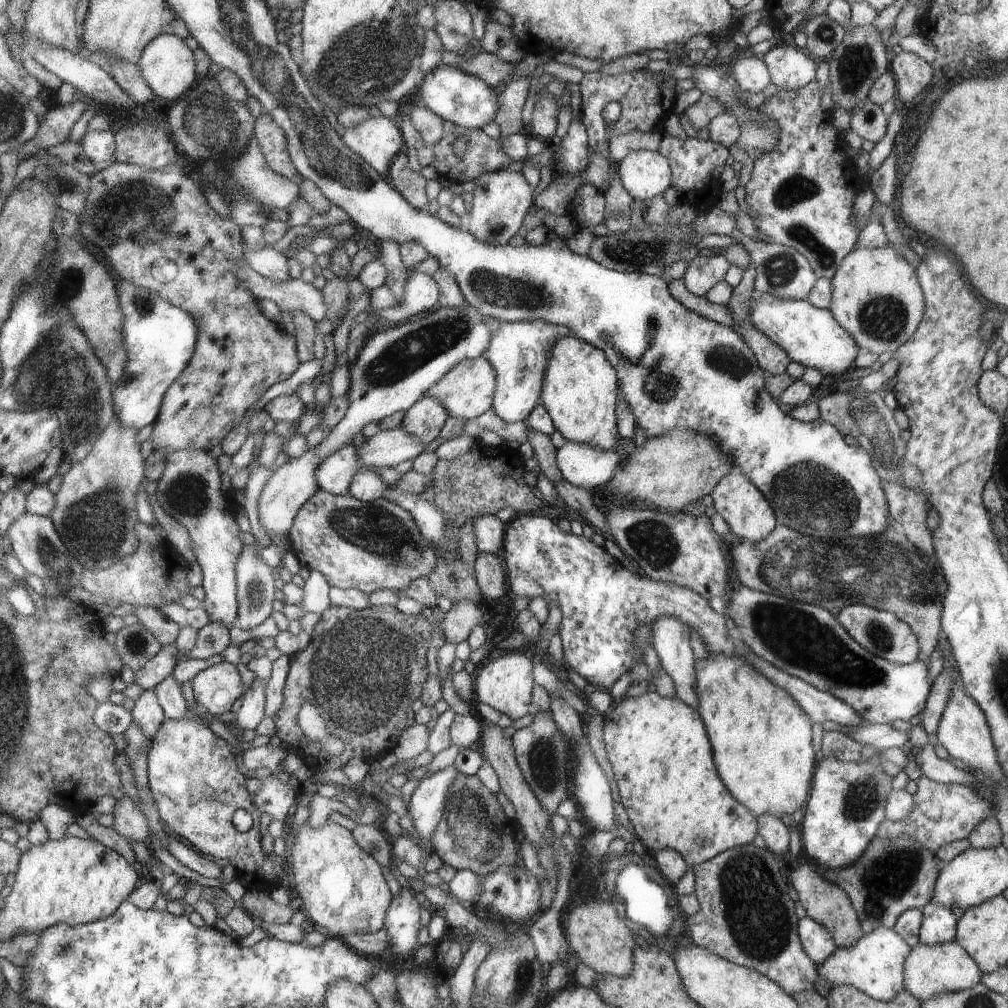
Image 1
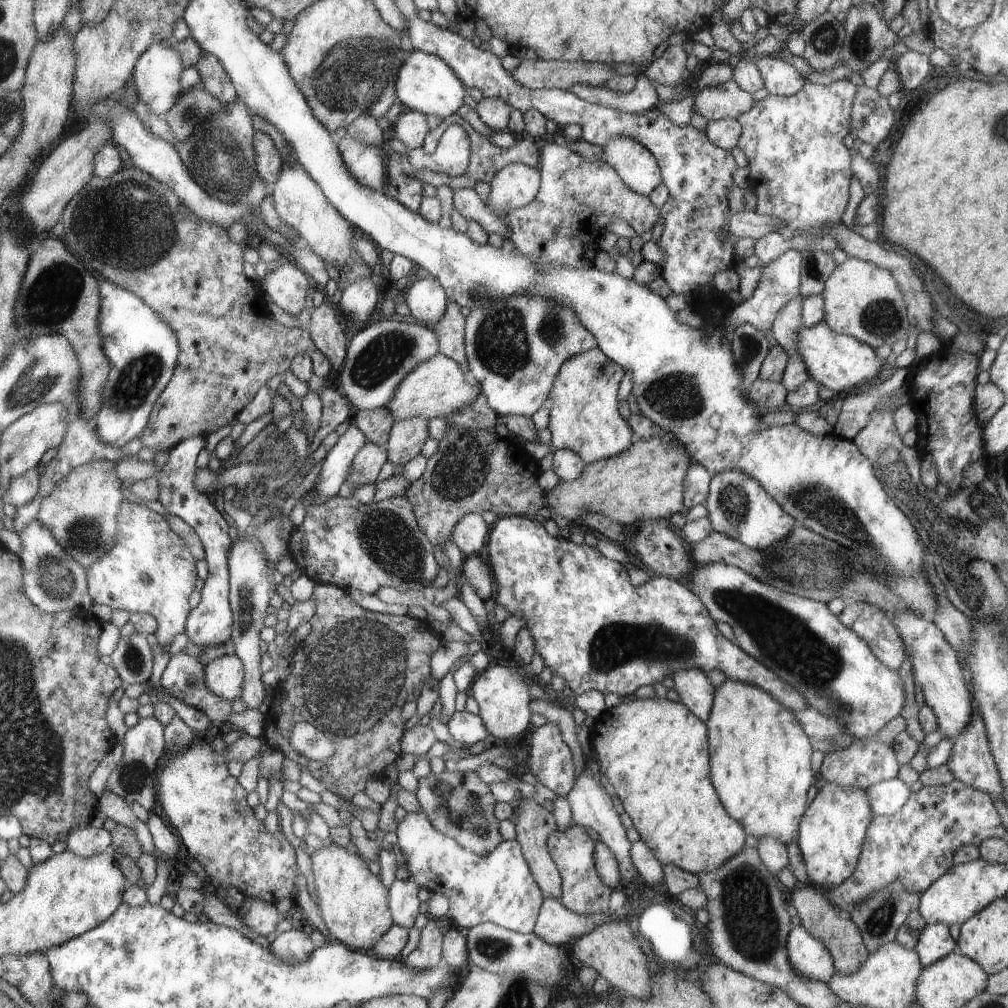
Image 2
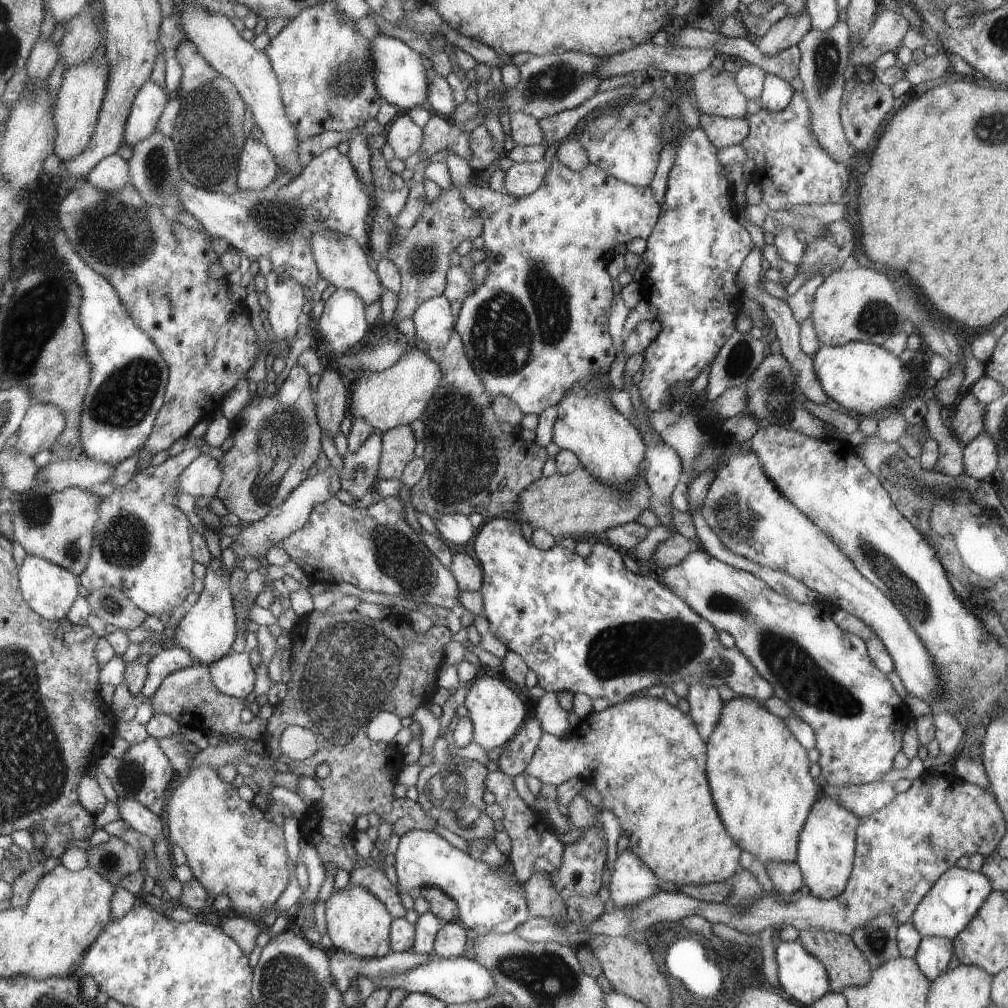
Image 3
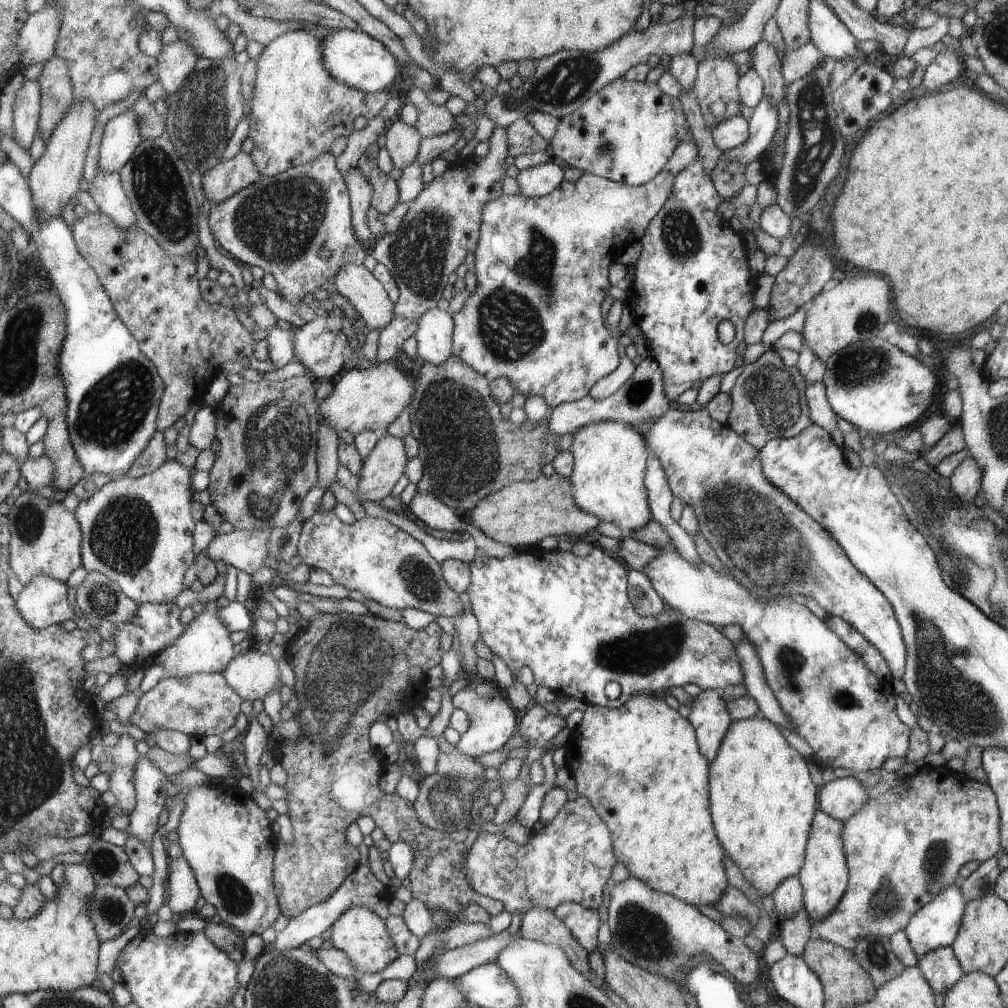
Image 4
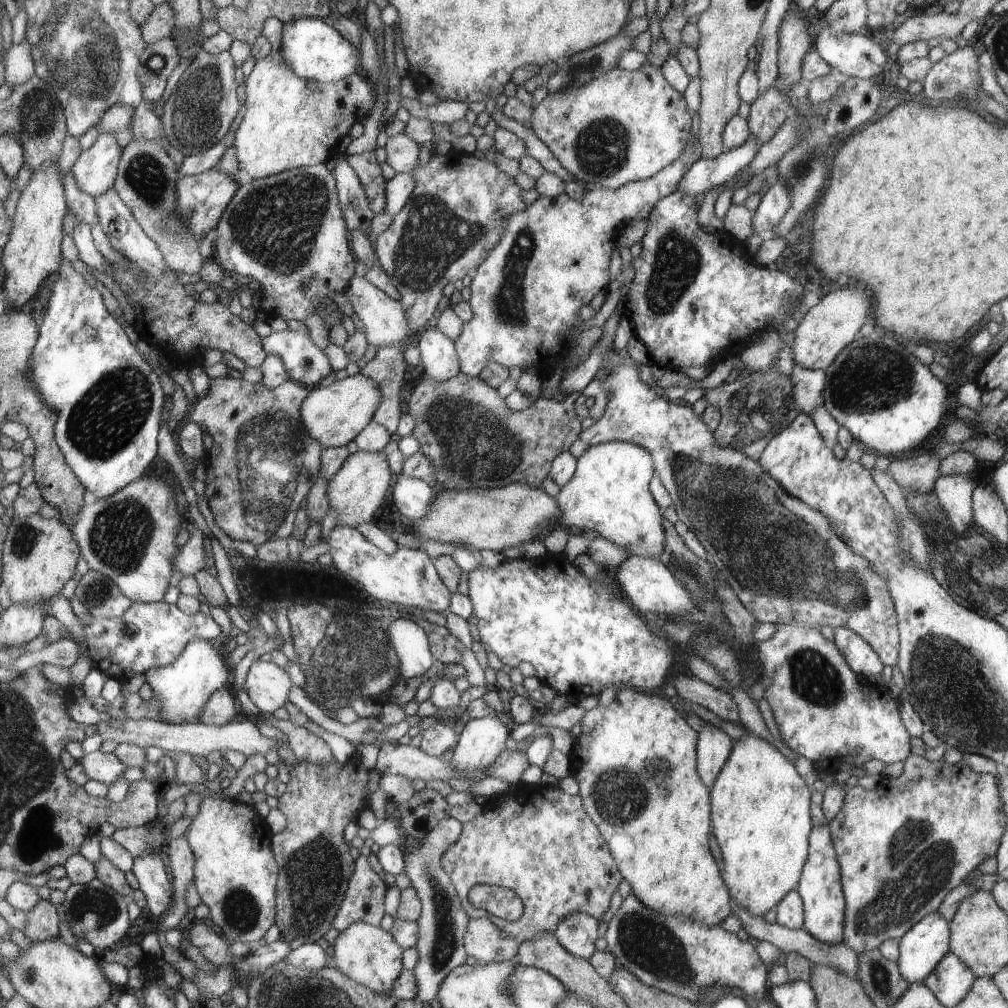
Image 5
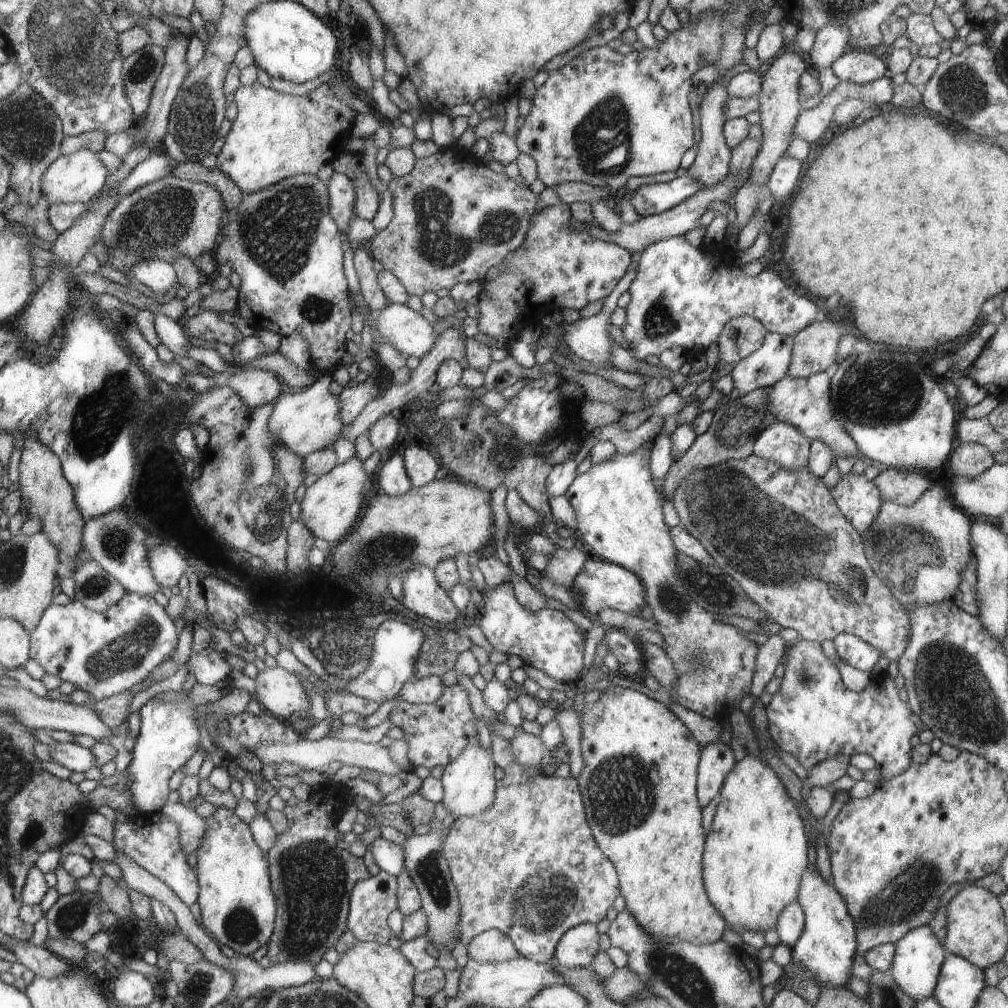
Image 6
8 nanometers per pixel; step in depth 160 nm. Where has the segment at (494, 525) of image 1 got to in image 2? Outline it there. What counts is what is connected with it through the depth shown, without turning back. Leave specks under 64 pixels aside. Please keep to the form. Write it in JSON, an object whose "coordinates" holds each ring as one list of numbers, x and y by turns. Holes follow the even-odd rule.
{"coordinates":[[468,513,457,522,450,540,460,548,465,557,480,554,487,543,490,526,486,525,481,513]]}

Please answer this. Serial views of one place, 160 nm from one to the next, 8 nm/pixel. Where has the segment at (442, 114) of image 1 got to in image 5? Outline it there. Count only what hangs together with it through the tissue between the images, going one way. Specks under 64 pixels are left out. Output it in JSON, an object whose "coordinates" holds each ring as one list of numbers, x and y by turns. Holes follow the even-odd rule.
{"coordinates":[[294,17,291,21,283,24,281,34,281,44,279,46,279,54,283,63,302,79,313,80,316,82,327,83,347,80,351,74,357,74,356,69,361,65,361,54,358,48,353,46,341,31,332,28,331,24,326,24,320,17]]}

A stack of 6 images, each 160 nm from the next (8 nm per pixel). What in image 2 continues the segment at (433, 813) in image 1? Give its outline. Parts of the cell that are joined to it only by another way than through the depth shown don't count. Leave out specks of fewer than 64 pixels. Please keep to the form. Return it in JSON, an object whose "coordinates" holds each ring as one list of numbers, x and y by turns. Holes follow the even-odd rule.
{"coordinates":[[421,810,417,814,408,813,402,822,396,827,397,844,406,858,408,878,394,881,389,888,389,907,393,914,394,922,406,928,412,928,418,914,418,890,428,888,432,892,442,892,450,900,451,915,454,918,454,926,461,931,466,931,472,926,482,922,494,922,494,924,517,933,532,933,540,912,542,901,541,890,530,872,528,863,524,858,521,844,516,840,501,842,496,850,489,855,474,854,460,846,453,838,437,831,426,813]]}

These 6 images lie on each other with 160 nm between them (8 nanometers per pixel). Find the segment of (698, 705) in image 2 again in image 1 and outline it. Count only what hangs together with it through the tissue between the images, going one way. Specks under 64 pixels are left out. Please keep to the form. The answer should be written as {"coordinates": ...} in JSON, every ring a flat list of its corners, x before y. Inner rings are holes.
{"coordinates":[[662,617,653,629,653,648,657,652,664,672,672,678,676,697,695,709,697,695,697,660,690,645,691,632,677,618]]}

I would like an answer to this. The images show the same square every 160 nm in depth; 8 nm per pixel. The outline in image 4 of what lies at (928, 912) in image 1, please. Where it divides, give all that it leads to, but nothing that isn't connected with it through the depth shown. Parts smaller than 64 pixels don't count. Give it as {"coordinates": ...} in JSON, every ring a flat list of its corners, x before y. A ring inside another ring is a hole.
{"coordinates":[[951,946,930,951,916,966,924,972,933,993,943,997,965,975]]}

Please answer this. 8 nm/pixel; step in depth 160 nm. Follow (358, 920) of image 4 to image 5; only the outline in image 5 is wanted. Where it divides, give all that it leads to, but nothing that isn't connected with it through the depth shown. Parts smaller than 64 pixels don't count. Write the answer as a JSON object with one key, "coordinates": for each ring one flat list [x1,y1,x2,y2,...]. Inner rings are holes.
{"coordinates":[[353,922,344,932,339,933,333,947,334,967,342,974,384,998,391,994,390,990,404,970,402,968,403,948,392,933,368,923]]}

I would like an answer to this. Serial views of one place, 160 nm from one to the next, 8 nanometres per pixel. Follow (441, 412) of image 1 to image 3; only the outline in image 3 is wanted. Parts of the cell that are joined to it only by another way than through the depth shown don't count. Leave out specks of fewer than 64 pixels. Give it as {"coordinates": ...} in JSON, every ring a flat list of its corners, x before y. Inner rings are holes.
{"coordinates":[[403,425,381,434,382,458,378,477,382,480,400,479,408,462,415,458,418,440,412,426]]}

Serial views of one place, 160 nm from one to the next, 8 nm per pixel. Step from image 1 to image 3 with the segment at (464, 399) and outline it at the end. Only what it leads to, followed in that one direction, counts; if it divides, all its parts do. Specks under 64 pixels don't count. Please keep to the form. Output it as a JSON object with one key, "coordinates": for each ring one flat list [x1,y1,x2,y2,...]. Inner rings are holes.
{"coordinates":[[411,347,398,363,387,370,362,374,352,384,350,391,350,414,368,422,375,433,384,433,392,428,410,425,429,412,428,404,434,400,436,390,442,382,442,366,427,352]]}

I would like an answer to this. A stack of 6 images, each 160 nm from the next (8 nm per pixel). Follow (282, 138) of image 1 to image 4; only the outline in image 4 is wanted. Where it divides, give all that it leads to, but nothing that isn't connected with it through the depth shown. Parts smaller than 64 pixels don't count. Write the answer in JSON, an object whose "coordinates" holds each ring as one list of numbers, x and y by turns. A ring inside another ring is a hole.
{"coordinates":[[238,153,225,162,218,163,201,176,202,190,212,205,228,200,234,194,253,185,260,177,249,153]]}

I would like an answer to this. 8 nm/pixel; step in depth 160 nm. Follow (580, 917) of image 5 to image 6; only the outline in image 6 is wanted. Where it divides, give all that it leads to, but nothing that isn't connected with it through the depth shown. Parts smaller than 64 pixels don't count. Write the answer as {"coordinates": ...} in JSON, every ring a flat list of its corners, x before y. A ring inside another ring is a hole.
{"coordinates":[[582,923,566,932,556,948,556,960,562,967,590,969,591,962,600,951,600,938,594,923]]}

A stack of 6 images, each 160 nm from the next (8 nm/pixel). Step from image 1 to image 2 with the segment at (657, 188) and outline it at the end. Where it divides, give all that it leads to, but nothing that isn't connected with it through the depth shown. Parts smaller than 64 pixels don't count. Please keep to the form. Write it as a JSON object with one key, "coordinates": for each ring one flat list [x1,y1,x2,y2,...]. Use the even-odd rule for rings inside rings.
{"coordinates":[[614,137,608,139,600,148,602,151,601,160,609,163,614,170,621,175,622,180,632,190,641,195,649,195,656,186,662,183,661,167,658,166,657,159,642,143,630,137]]}

